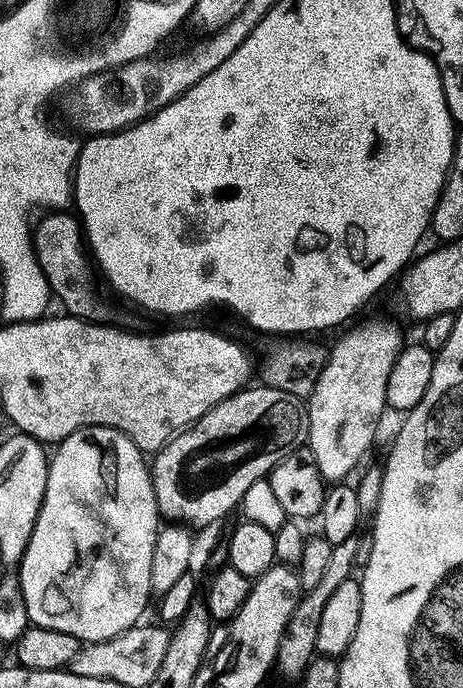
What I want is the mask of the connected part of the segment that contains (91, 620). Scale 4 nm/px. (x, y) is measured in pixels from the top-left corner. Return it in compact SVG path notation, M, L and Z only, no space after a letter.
M84 428L81 432L76 432L55 449L51 460L56 463L56 472L96 472L96 480L76 480L76 484L72 484L72 480L68 480L68 484L60 484L60 488L52 488L52 496L45 496L34 526L33 537L30 538L30 544L18 567L26 610L29 611L31 623L37 628L58 630L58 634L70 634L85 645L101 644L107 640L118 638L123 632L129 632L131 628L137 627L143 621L140 619L143 618L144 611L148 608L148 599L153 599L154 596L150 570L154 566L154 546L160 537L162 517L154 494L152 473L144 476L144 471L150 468L150 464L145 453L141 452L138 446L134 446L134 442L130 442L126 438L126 434L113 428Z

